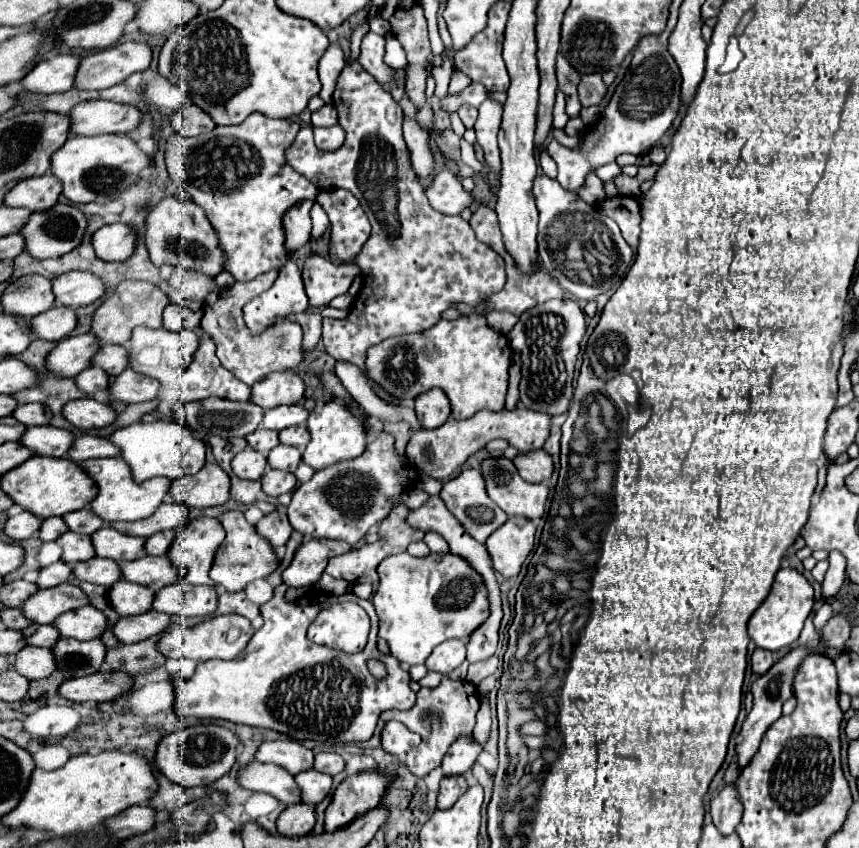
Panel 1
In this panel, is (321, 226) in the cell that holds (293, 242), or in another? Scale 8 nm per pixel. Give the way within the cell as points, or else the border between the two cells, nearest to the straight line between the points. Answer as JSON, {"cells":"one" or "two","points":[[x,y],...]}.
{"cells":"two","points":[[313,240],[311,232],[312,218],[310,213],[314,201]]}

